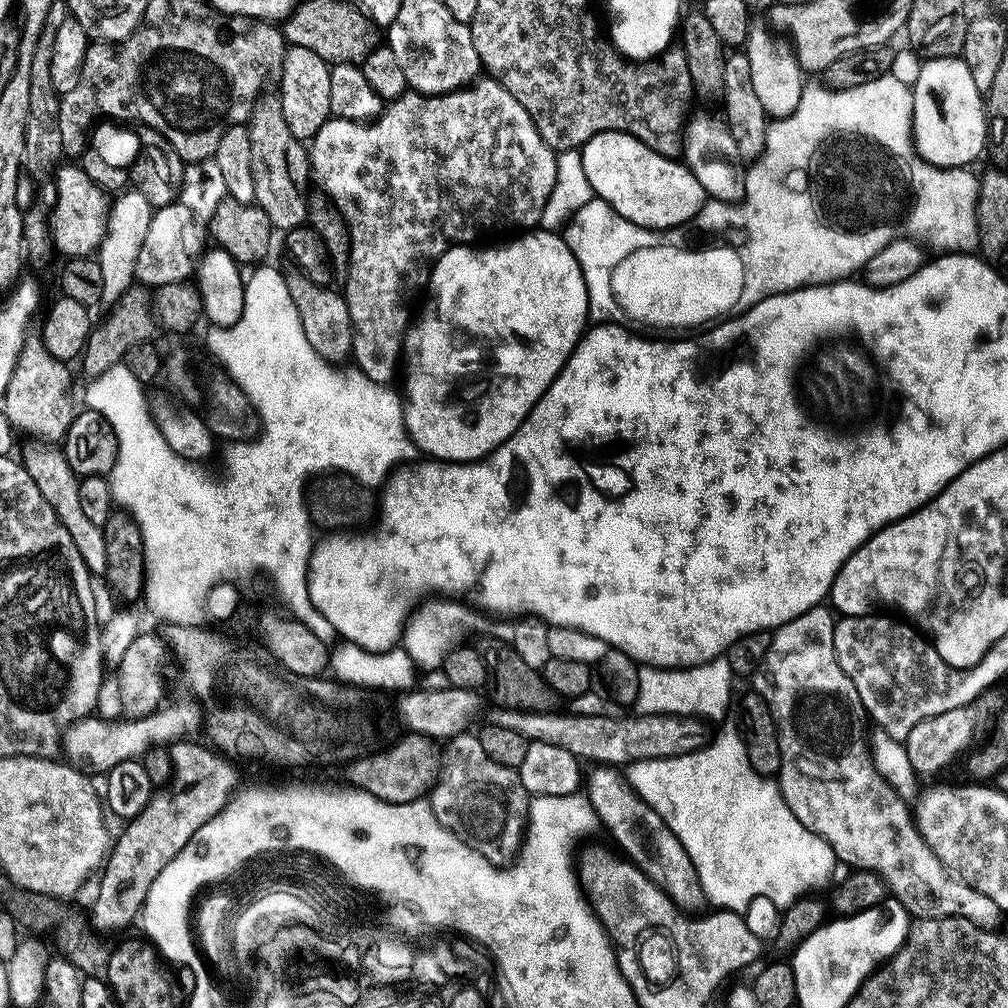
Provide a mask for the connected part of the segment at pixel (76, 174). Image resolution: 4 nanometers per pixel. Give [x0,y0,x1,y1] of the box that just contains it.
[50,166,110,257]

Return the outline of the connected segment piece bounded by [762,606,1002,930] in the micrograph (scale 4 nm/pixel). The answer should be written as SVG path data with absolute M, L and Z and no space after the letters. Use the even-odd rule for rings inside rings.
M817 606L806 610L802 614L798 614L798 618L781 624L779 628L772 632L772 645L762 665L762 672L768 675L769 684L768 689L763 689L762 695L772 706L774 722L778 730L778 742L780 743L778 783L786 806L793 811L793 814L797 816L798 822L802 826L806 826L814 834L820 835L833 848L836 859L841 865L849 864L849 869L875 873L884 882L887 891L908 912L909 917L919 918L920 920L941 920L947 916L957 916L958 918L966 918L970 922L974 922L979 928L999 929L1002 910L998 906L998 902L986 898L986 894L982 894L978 889L972 888L968 884L963 884L962 881L956 879L955 876L949 874L944 869L942 862L934 854L934 850L930 850L927 842L920 837L920 832L916 829L913 815L910 813L909 805L899 796L895 789L888 785L882 774L876 772L875 762L872 760L870 751L869 737L866 734L864 737L864 720L866 724L864 703L862 702L862 698L858 698L858 690L854 686L854 682L850 682L846 670L842 670L842 666L837 662L836 655L834 654L835 629L836 620L834 619L834 612L831 607Z

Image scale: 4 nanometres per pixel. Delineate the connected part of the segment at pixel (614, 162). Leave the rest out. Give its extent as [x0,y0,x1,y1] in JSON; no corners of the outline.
[580,132,706,228]

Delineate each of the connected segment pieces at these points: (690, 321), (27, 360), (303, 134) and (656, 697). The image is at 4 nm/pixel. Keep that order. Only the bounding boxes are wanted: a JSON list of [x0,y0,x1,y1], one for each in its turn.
[[612,242,740,328],[2,335,74,442],[278,44,332,142],[634,655,734,721]]

